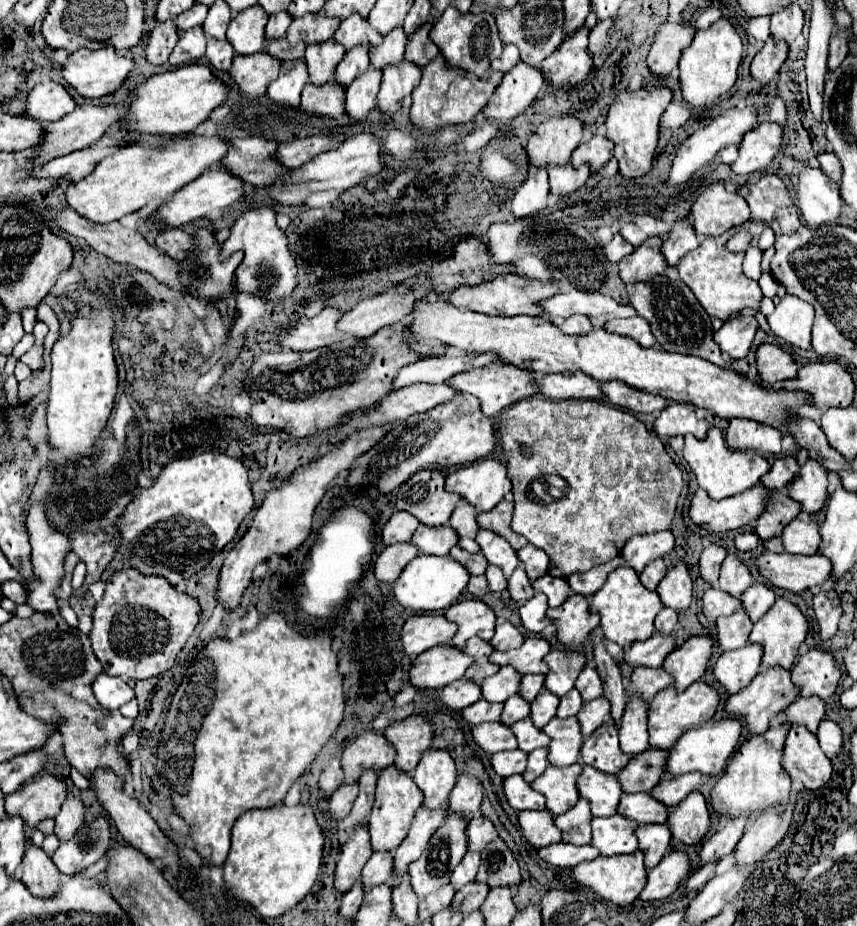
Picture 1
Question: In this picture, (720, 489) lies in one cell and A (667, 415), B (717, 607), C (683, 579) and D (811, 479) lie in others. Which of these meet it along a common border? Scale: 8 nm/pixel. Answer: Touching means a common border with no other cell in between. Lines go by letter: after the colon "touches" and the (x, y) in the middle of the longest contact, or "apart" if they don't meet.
A: touches (695, 436)
B: apart
C: apart
D: apart

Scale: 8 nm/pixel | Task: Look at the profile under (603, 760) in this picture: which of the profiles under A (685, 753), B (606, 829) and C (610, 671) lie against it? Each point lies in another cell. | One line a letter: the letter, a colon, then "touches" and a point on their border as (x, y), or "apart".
A: apart
B: apart
C: touches (613, 721)

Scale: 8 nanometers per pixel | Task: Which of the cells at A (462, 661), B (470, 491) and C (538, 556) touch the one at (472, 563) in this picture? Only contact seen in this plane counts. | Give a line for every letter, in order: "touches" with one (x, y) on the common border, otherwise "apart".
A: apart
B: apart
C: apart

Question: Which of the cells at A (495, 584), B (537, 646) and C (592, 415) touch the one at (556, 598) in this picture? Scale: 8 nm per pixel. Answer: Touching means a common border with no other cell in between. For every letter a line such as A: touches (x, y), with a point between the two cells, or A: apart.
A: apart
B: apart
C: touches (555, 577)

